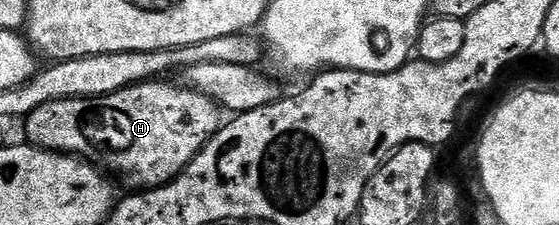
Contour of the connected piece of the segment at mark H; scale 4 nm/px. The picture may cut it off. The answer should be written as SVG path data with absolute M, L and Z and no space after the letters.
M152 80L150 82L137 82L134 86L127 86L123 90L118 90L112 94L106 94L100 98L66 98L65 100L53 100L41 104L41 108L37 108L31 114L27 115L25 125L27 125L27 138L26 141L30 145L38 146L40 150L53 150L56 152L66 152L76 156L82 156L100 167L106 168L108 171L116 170L119 174L124 174L127 178L132 178L136 182L136 187L150 188L152 186L163 186L166 182L172 182L191 161L197 157L203 150L203 146L216 132L219 131L221 119L221 107L218 102L215 102L209 96L205 96L196 90L190 90L189 87L184 85L167 82L171 80Z

